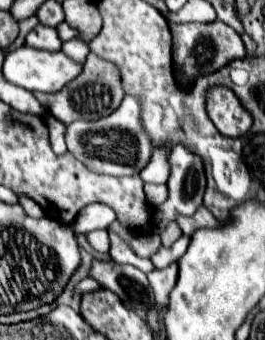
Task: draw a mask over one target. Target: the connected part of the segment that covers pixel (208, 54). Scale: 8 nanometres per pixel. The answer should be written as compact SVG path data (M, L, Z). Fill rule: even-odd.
M223 21L215 23L171 23L171 35L173 35L173 75L177 79L177 85L181 89L189 89L197 77L215 73L221 67L229 65L233 59L245 57L245 47L237 31Z

